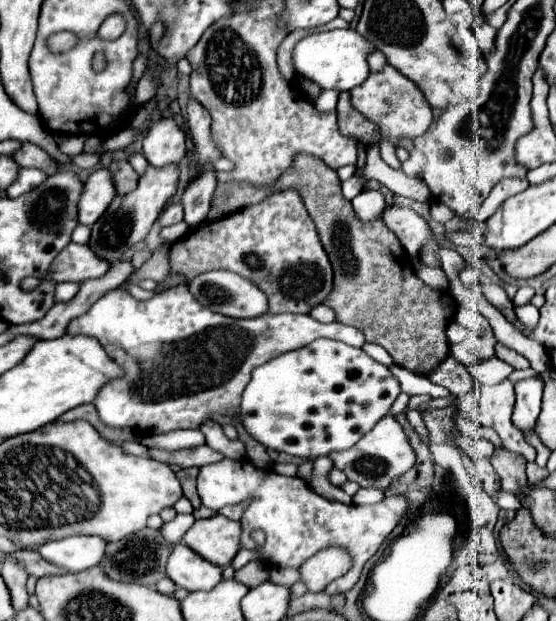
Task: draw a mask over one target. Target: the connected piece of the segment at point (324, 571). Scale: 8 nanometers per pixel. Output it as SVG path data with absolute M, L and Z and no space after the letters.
M330 546L314 556L310 556L300 566L300 582L308 588L308 592L322 592L326 584L344 576L350 570L352 556L348 550Z

